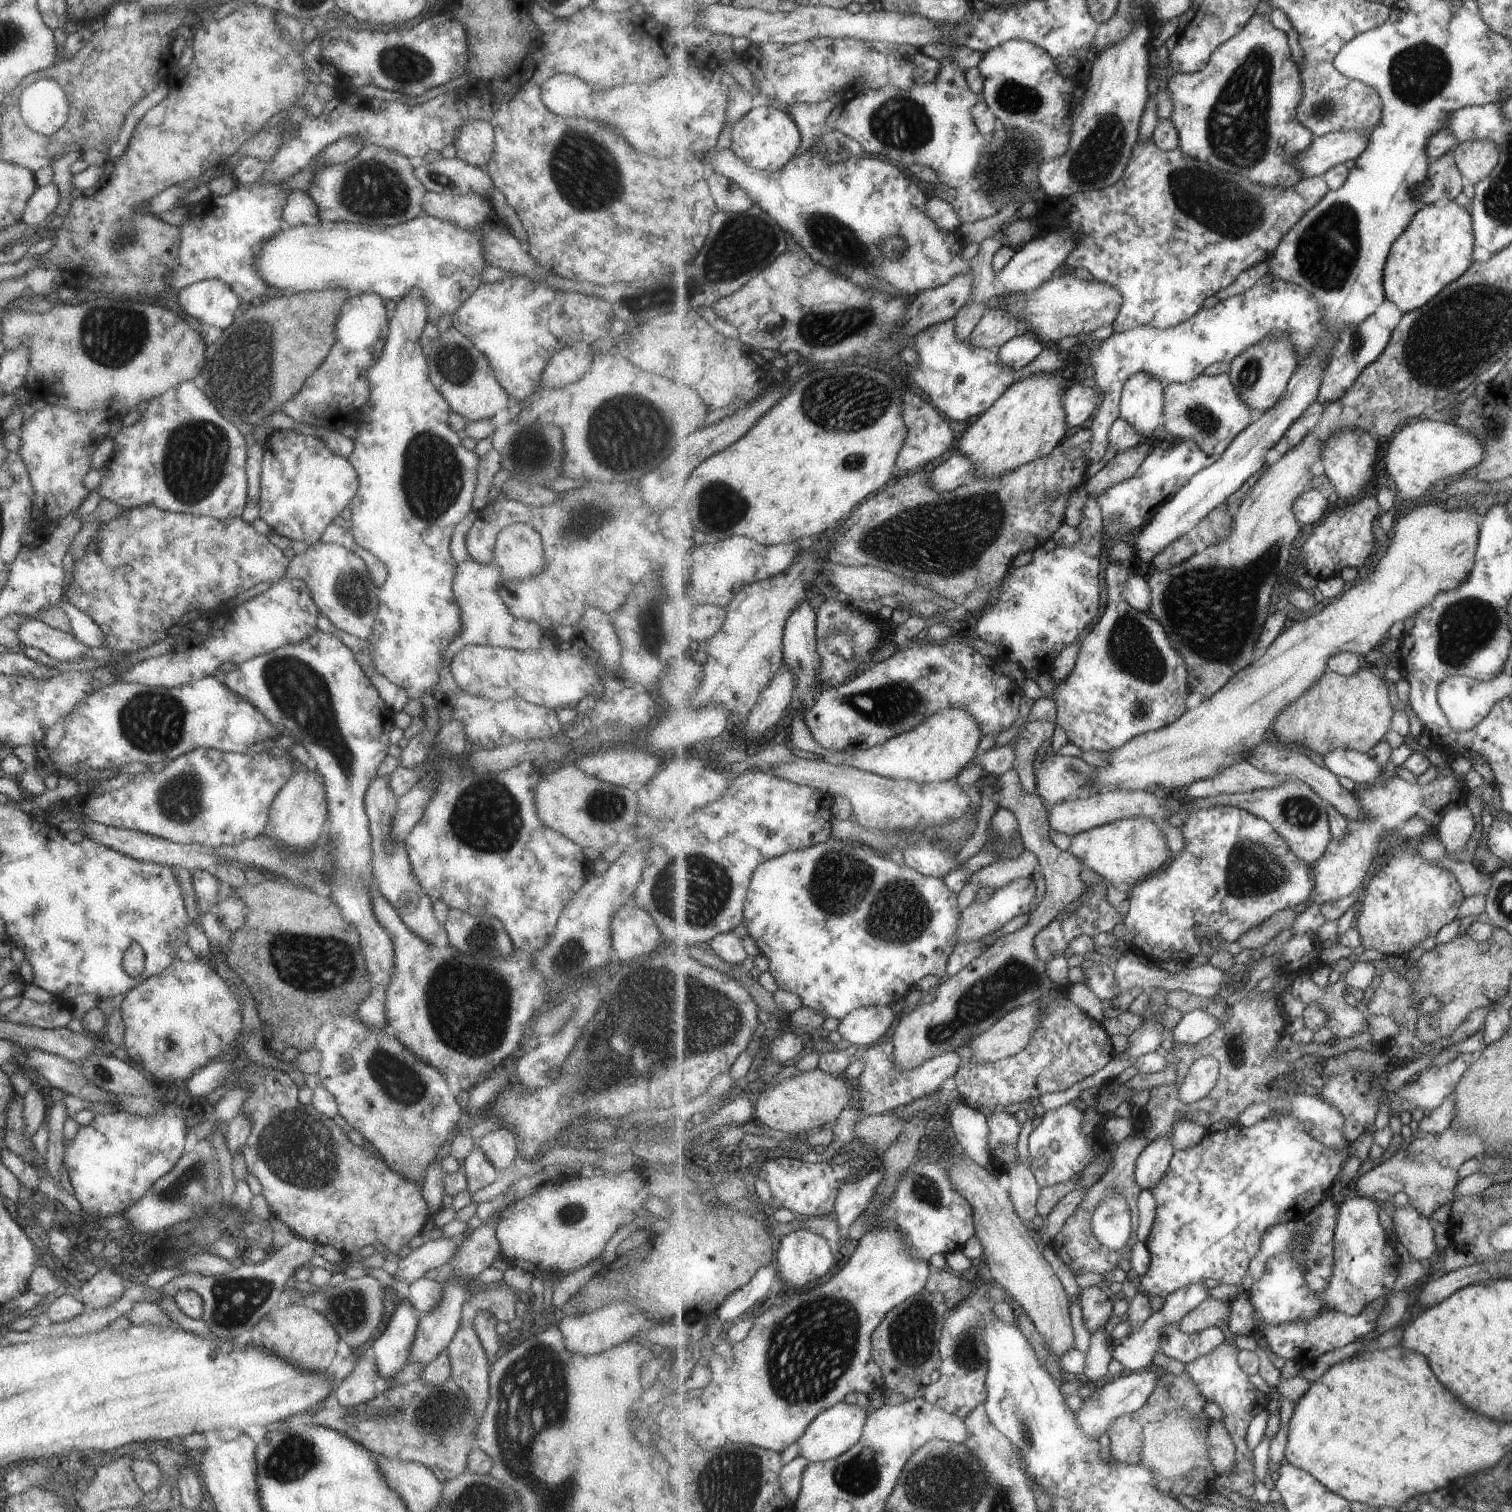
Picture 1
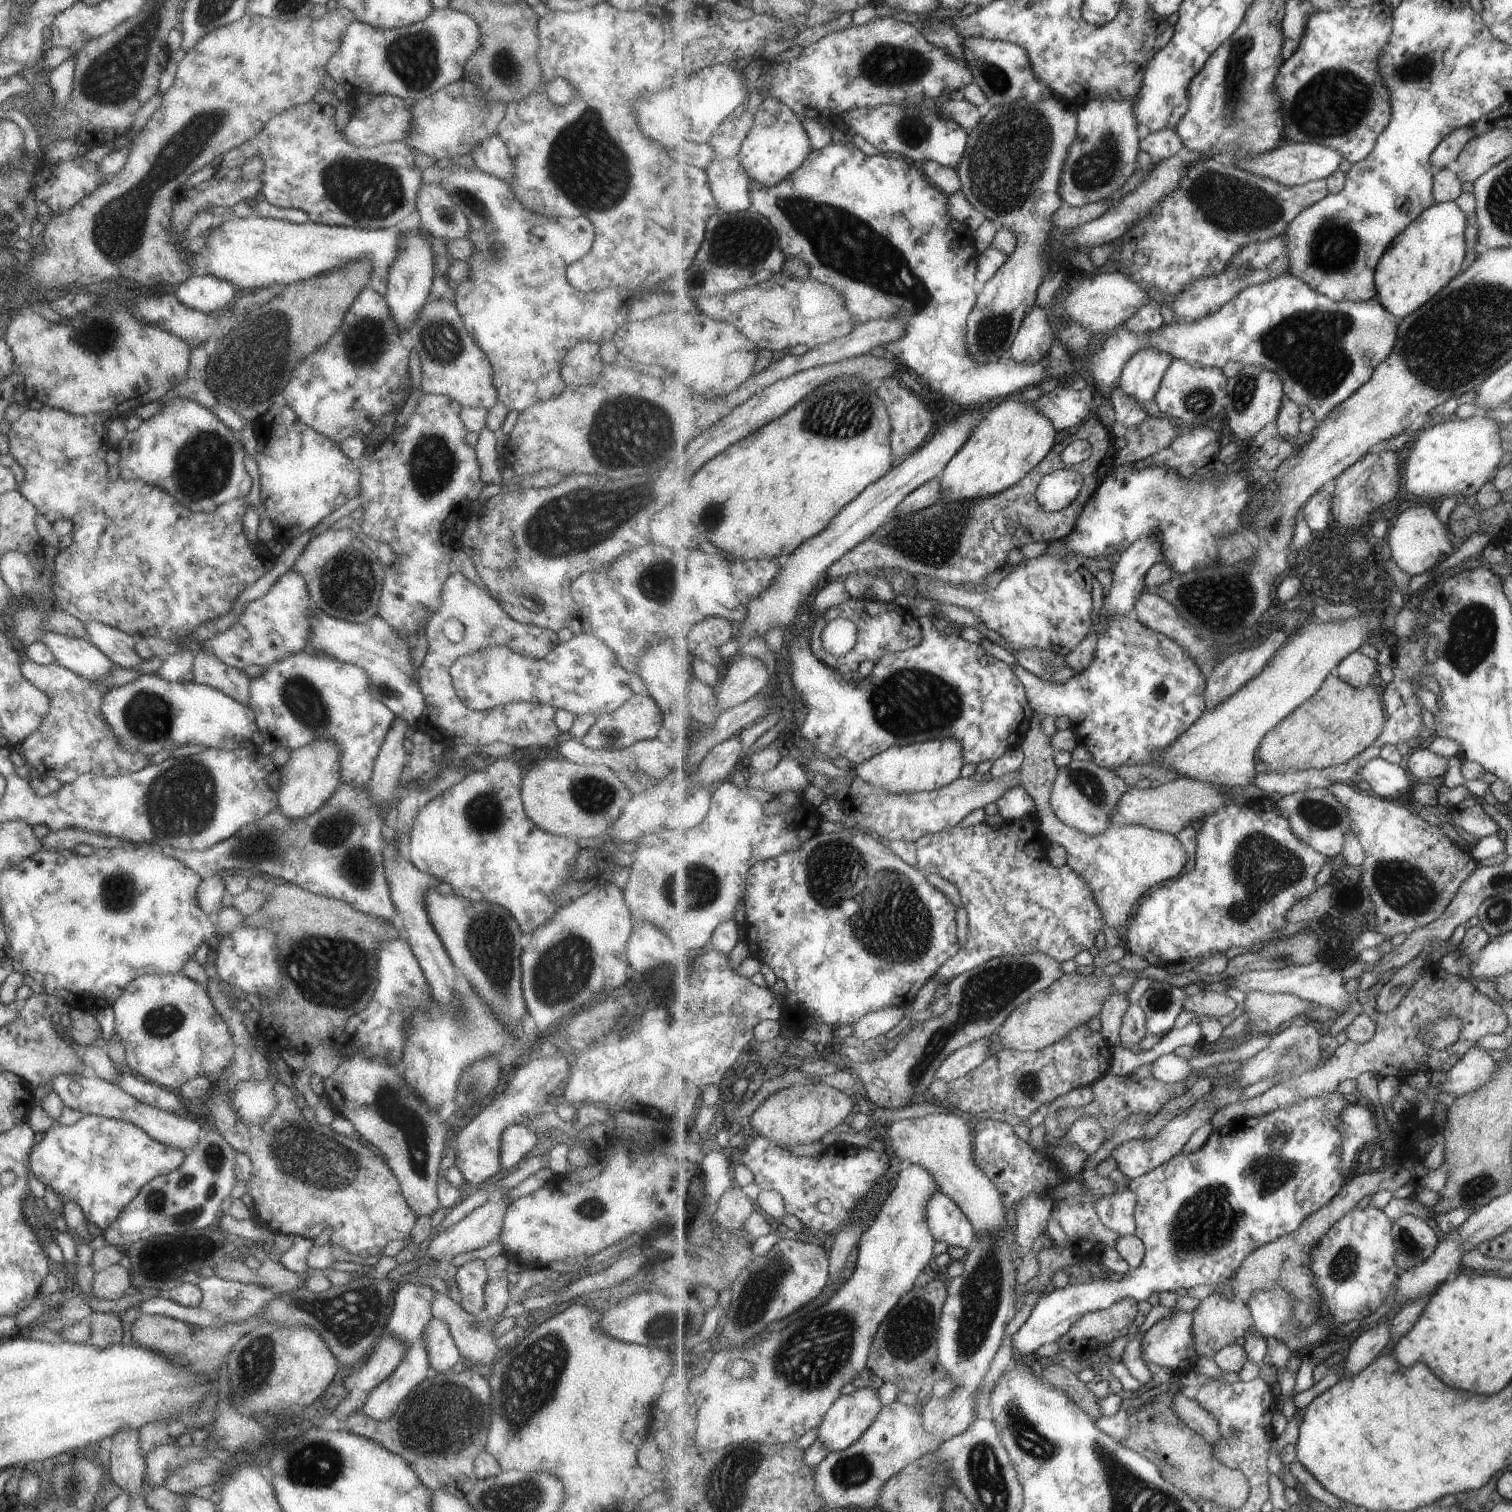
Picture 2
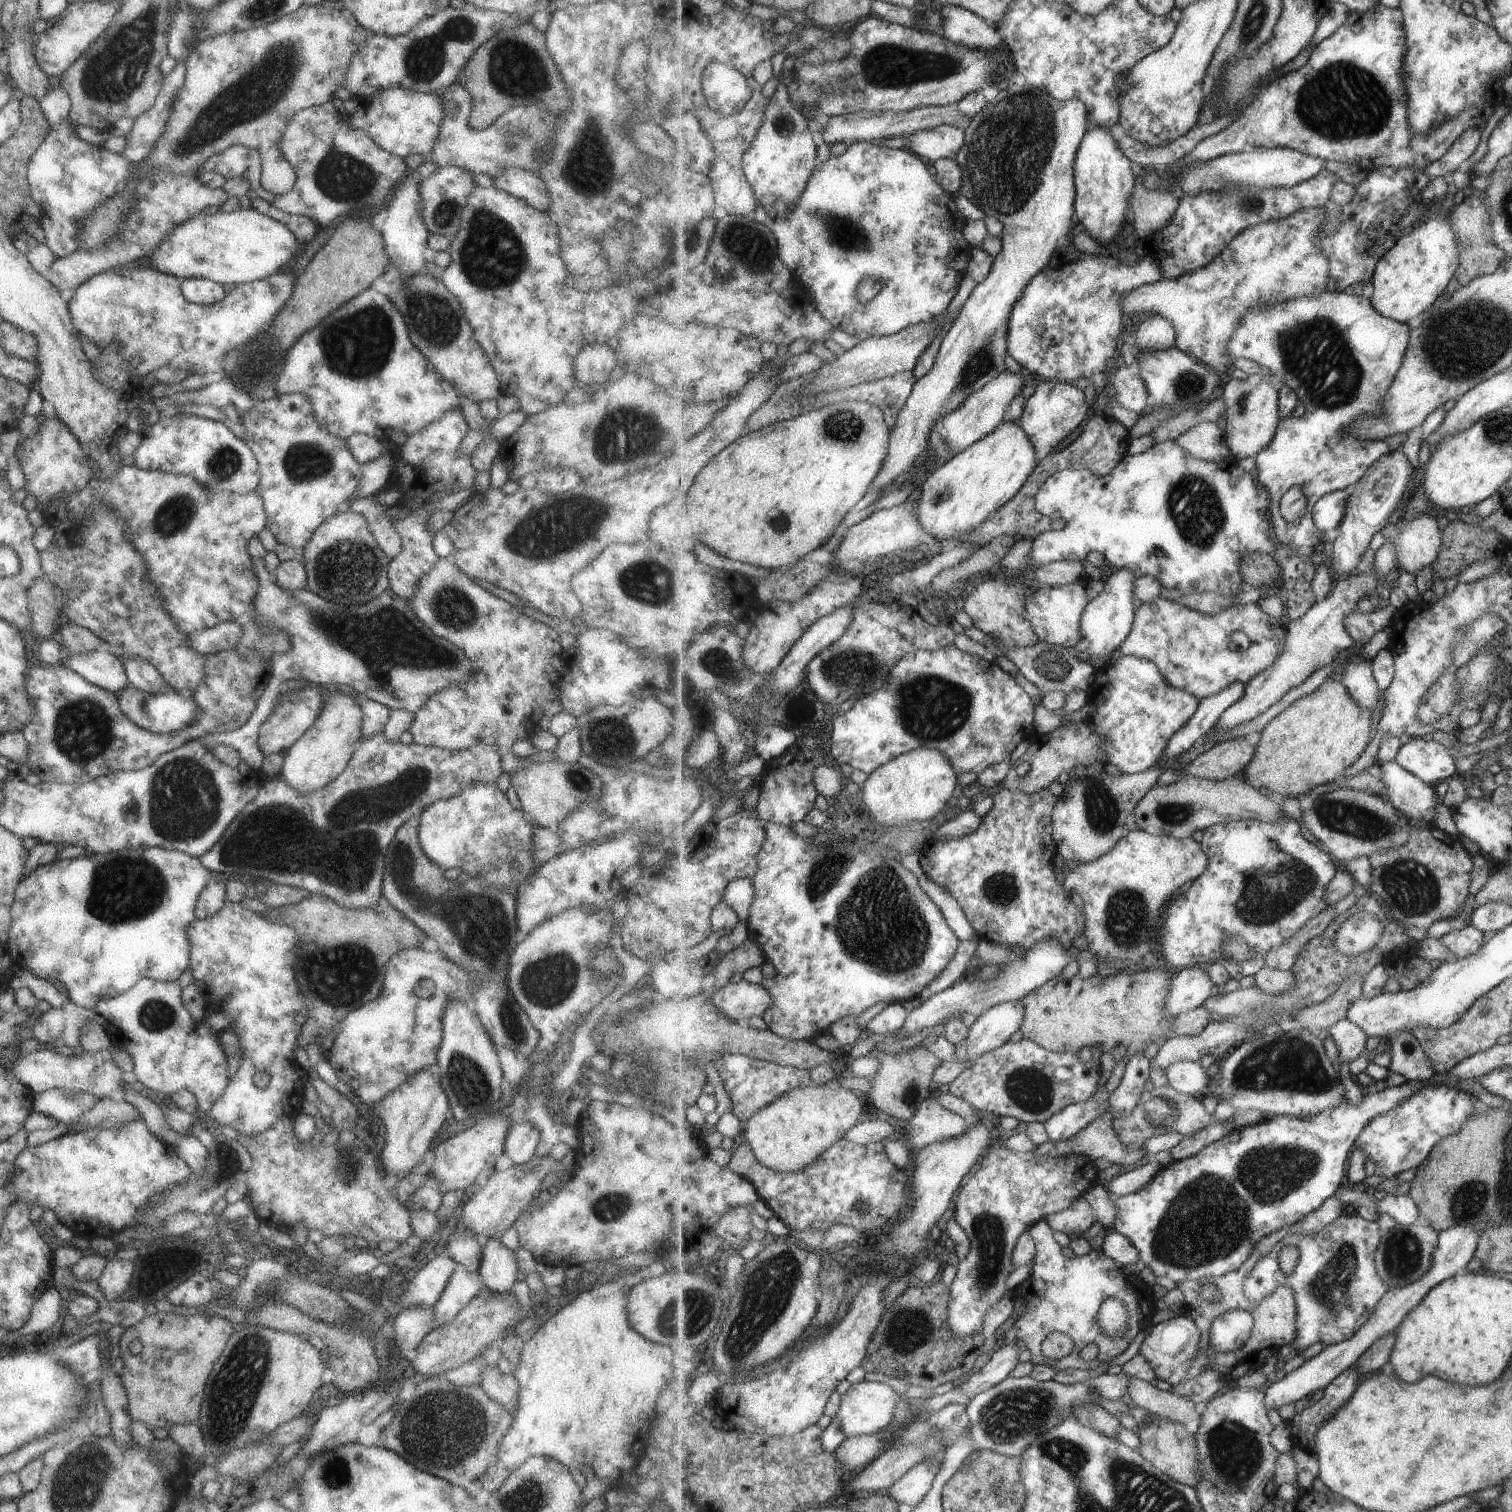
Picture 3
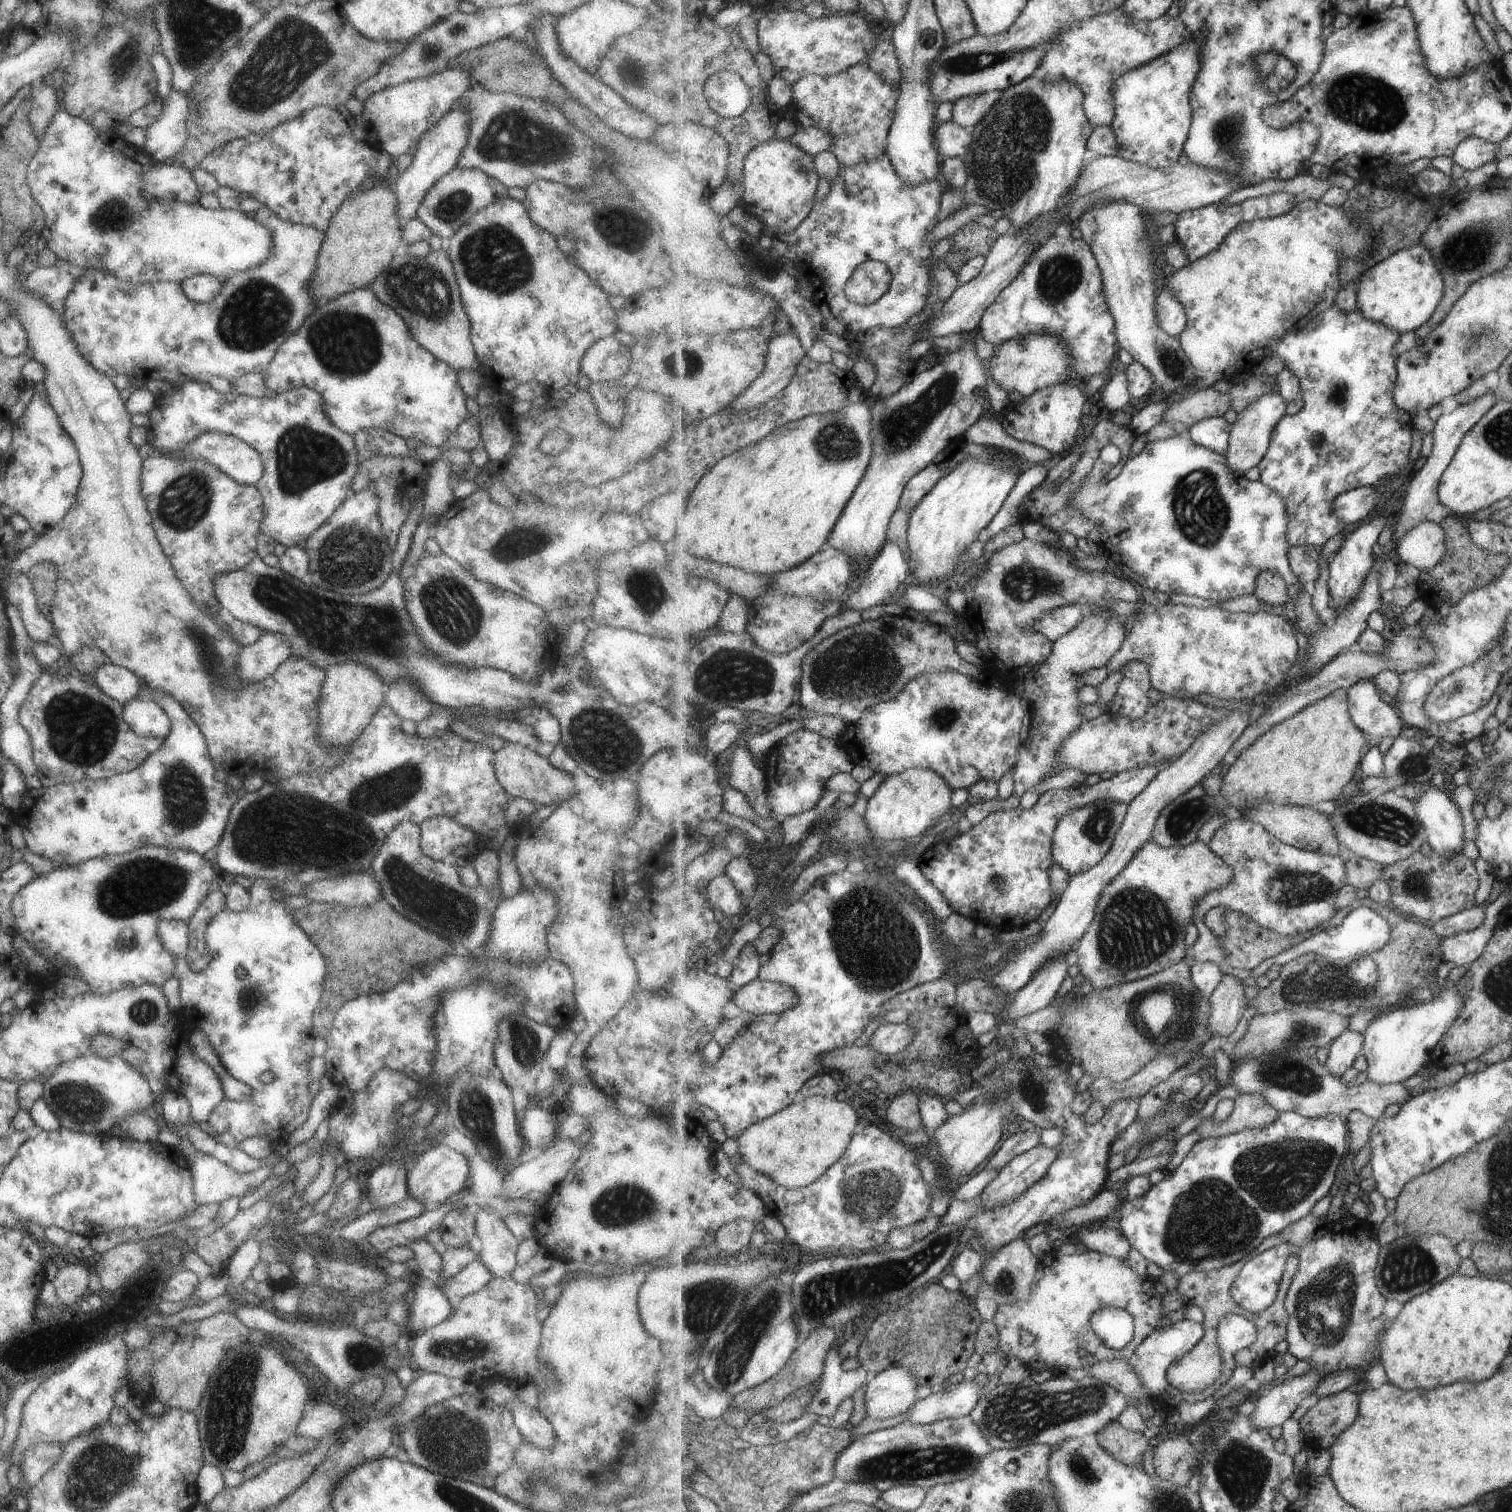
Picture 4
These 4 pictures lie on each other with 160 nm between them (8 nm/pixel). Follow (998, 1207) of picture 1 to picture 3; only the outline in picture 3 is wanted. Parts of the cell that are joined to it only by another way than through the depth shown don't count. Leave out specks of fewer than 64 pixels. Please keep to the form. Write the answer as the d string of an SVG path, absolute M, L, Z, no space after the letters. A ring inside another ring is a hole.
M933 1097L920 1102L916 1114L907 1123L900 1138L915 1152L930 1144L964 1135L971 1126L963 1116L947 1110Z

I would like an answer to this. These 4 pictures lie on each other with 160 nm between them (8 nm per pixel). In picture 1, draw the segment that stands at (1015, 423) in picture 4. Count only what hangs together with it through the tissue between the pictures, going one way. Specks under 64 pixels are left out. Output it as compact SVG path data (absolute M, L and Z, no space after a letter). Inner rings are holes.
M1071 386L1062 398L1067 424L1071 431L1076 431L1085 426L1085 422L1094 416L1096 410L1102 403L1099 398L1098 389L1089 386Z

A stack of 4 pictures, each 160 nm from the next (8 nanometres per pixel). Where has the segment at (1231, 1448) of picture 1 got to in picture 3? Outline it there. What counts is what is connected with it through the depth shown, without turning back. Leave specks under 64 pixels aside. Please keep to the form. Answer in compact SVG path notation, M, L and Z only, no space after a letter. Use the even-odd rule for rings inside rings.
M1136 1376L1128 1378L1125 1392L1130 1396L1131 1403L1147 1409L1150 1417L1165 1418L1171 1421L1185 1424L1197 1424L1200 1427L1202 1406L1193 1404L1189 1396L1183 1396L1159 1389L1143 1378Z

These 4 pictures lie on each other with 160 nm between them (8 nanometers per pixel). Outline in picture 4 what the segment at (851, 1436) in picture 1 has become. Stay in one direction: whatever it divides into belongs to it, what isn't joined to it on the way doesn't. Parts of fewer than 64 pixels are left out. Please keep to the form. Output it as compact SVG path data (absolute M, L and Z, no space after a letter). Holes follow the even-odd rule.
M897 1365L869 1379L863 1396L865 1418L885 1420L908 1412L919 1401L917 1378L909 1368Z

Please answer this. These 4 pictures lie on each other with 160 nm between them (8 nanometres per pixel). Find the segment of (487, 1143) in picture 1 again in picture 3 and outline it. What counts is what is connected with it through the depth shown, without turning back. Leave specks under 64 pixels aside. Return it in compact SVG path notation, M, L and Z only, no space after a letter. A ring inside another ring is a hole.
M515 1121L509 1126L502 1152L513 1165L524 1163L533 1157L533 1150L539 1142L539 1129L527 1121Z

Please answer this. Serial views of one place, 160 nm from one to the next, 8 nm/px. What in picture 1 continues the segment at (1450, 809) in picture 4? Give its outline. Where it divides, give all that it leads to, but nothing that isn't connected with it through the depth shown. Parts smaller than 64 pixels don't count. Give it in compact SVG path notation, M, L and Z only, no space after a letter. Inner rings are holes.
M1336 748L1319 760L1333 774L1345 776L1357 784L1372 787L1383 774L1383 768L1369 753L1355 749Z

